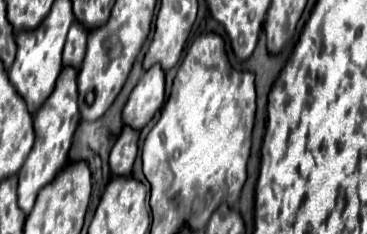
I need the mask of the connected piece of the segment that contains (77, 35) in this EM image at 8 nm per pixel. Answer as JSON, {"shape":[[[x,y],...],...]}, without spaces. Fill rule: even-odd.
{"shape":[[[78,21],[72,23],[72,29],[68,31],[68,39],[64,45],[64,65],[70,65],[74,69],[80,69],[82,59],[86,51],[86,29]]]}

